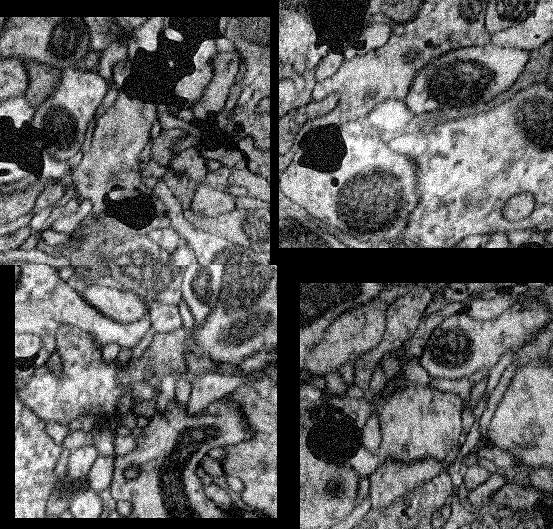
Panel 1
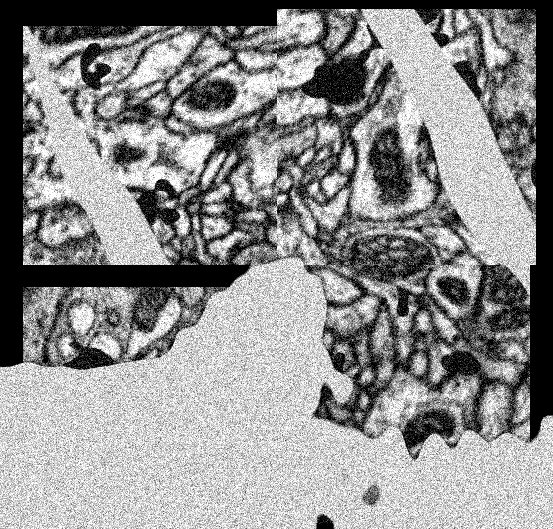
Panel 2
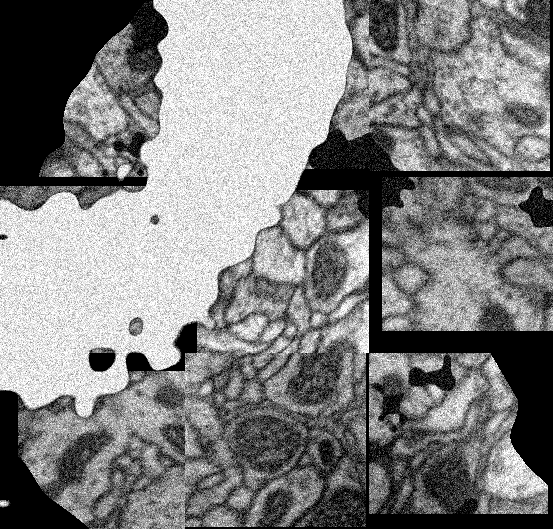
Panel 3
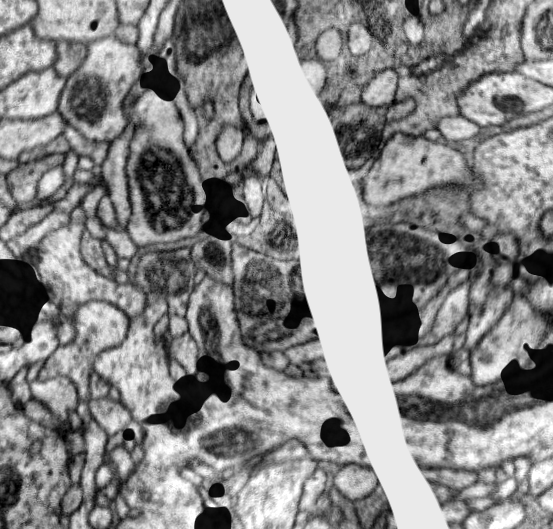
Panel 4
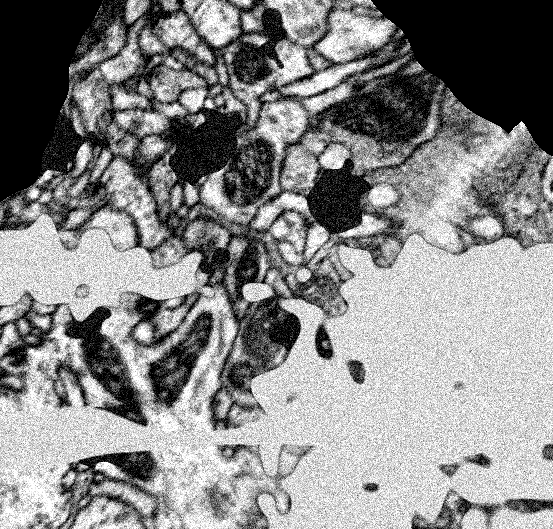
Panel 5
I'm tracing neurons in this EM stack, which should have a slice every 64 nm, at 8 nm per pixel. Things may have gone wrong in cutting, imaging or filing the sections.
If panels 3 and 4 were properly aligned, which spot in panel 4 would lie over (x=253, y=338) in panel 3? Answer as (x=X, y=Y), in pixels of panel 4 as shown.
(x=55, y=196)

